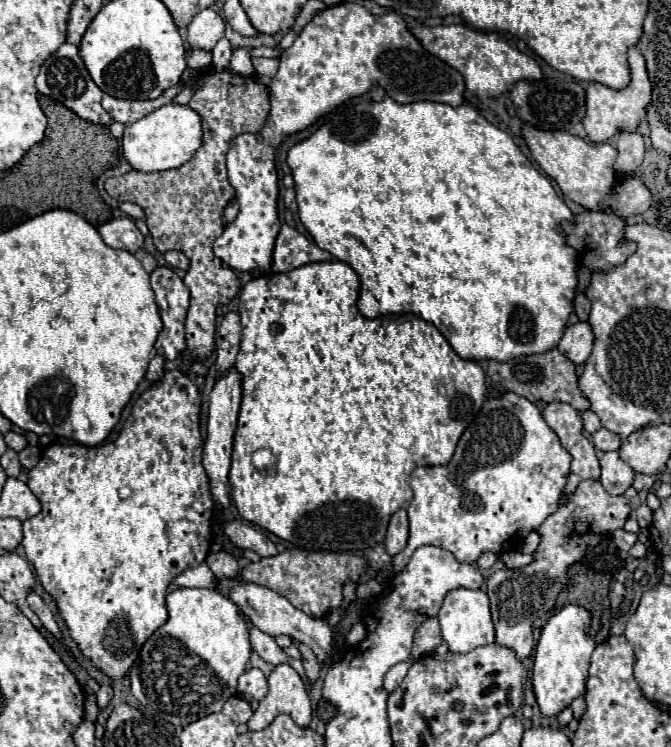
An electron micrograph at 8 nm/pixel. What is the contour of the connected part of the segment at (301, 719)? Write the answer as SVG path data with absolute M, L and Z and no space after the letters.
M277 664L269 676L269 692L259 702L259 708L247 722L249 730L267 728L275 716L289 714L299 726L311 722L311 700L299 674L287 664Z

